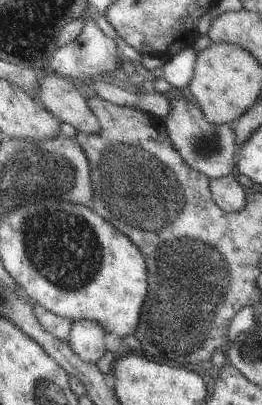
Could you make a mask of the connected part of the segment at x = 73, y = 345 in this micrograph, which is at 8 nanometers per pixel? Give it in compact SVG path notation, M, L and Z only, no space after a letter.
M88 320L75 321L67 344L82 361L97 365L98 360L108 352L105 336L104 329L98 323Z

